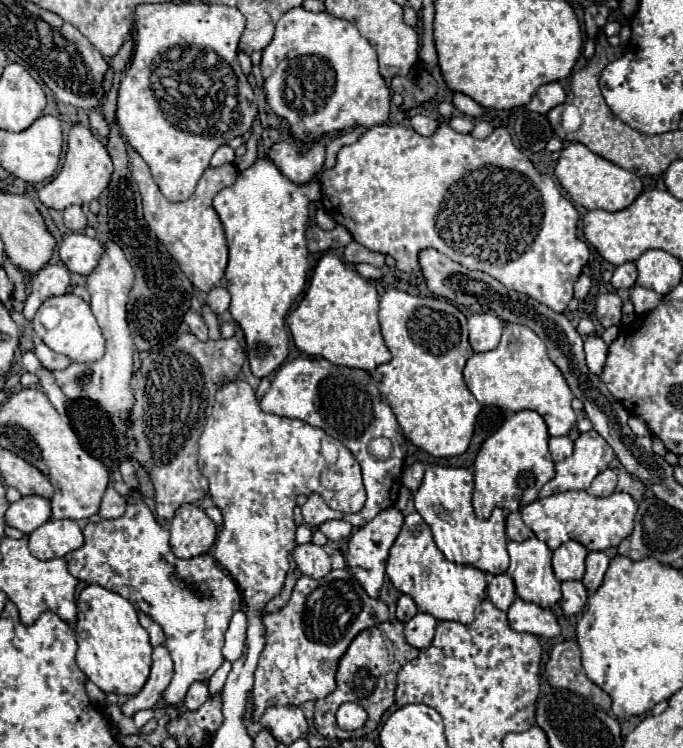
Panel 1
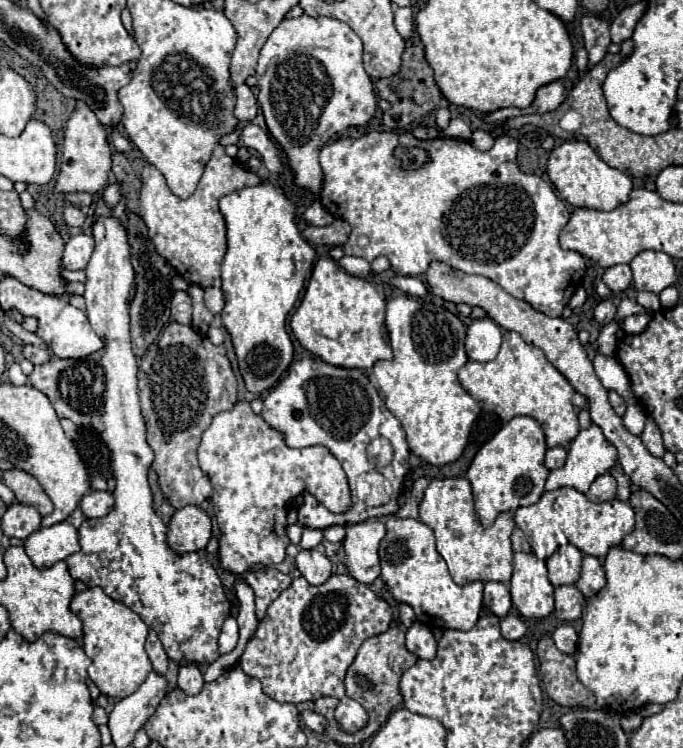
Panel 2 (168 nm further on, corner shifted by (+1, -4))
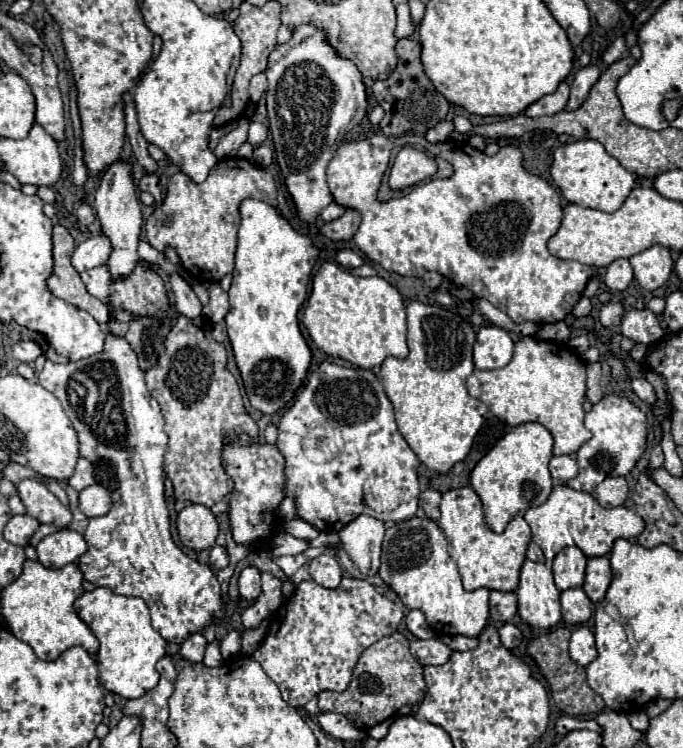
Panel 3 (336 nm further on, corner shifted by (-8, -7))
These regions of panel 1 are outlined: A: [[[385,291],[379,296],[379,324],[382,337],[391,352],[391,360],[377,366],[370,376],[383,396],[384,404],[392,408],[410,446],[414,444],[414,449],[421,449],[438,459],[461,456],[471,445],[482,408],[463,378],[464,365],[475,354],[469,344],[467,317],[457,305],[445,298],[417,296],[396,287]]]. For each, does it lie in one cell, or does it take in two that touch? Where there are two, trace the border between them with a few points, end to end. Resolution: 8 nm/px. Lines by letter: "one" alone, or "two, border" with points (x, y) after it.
A: one

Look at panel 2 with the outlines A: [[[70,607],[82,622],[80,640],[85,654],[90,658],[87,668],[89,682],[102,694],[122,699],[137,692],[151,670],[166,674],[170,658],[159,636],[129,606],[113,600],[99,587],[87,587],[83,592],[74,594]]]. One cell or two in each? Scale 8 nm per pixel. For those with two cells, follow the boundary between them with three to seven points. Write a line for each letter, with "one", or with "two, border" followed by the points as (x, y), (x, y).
A: two, border (149, 628), (144, 647), (152, 669)

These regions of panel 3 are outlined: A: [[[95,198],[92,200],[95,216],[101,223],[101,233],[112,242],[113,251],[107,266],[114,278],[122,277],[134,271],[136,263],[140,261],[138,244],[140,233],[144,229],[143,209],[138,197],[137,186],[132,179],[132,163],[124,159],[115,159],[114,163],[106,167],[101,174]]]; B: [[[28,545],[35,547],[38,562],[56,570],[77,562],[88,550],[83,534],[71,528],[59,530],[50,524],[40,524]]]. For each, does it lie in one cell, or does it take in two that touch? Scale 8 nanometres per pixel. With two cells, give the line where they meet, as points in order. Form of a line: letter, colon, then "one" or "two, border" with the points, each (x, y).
A: one
B: two, border (59, 530), (44, 536), (35, 545), (35, 548)

